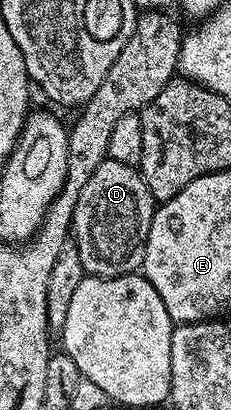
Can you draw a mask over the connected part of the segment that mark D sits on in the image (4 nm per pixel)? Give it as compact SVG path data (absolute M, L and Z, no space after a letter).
M104 159L89 177L88 184L79 191L74 210L71 237L86 274L107 279L136 274L143 266L149 225L156 206L138 166Z

